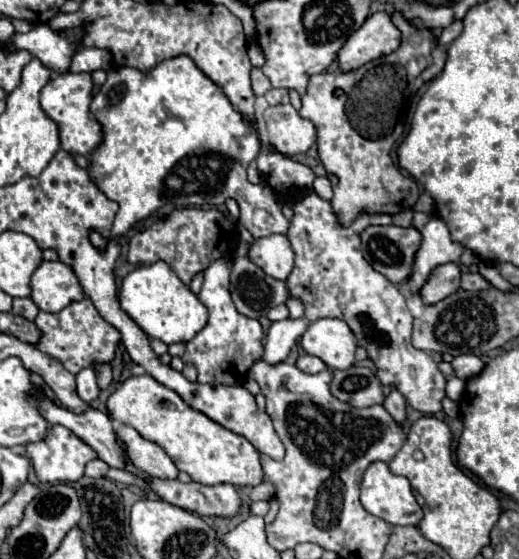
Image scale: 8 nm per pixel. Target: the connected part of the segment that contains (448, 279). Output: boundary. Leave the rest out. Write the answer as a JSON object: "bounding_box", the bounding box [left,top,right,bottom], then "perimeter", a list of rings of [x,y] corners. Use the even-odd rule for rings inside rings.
{"bounding_box":[420,263,460,305],"perimeter":[[[446,263],[444,267],[436,267],[428,277],[428,283],[420,289],[420,299],[424,305],[438,303],[448,295],[456,293],[460,287],[460,267],[456,263]]]}

